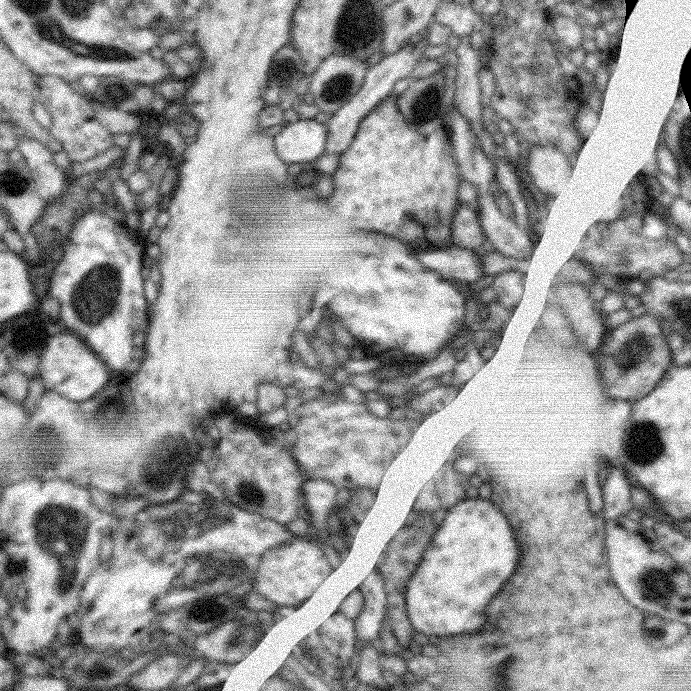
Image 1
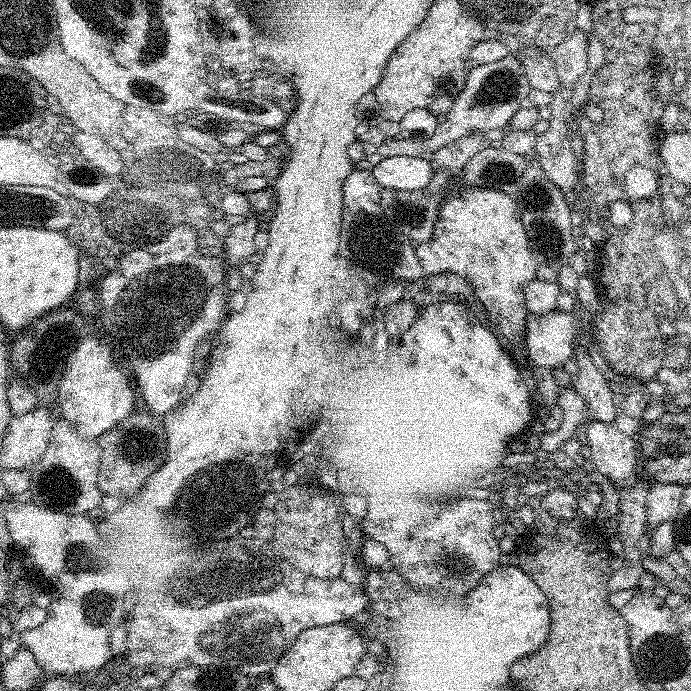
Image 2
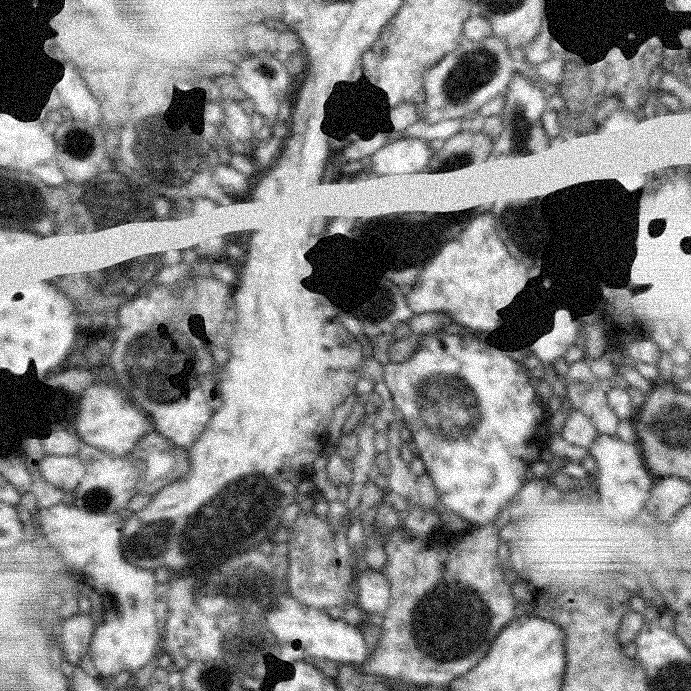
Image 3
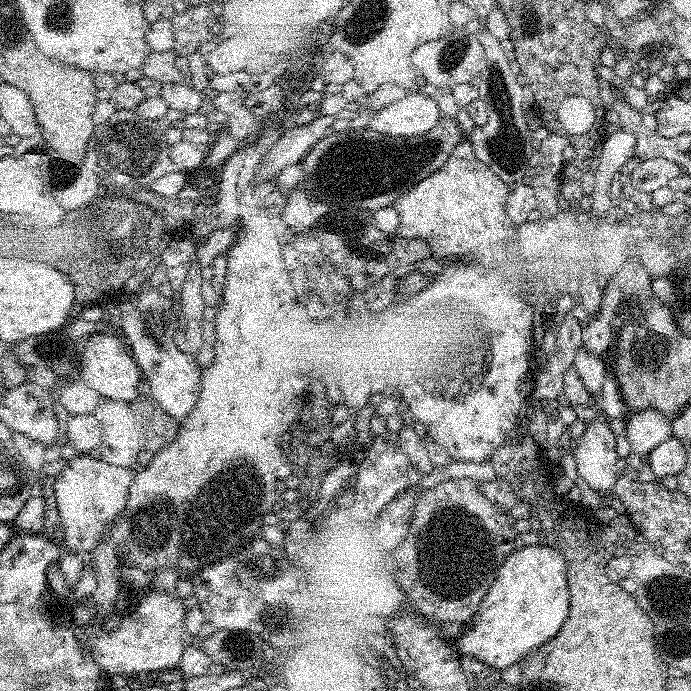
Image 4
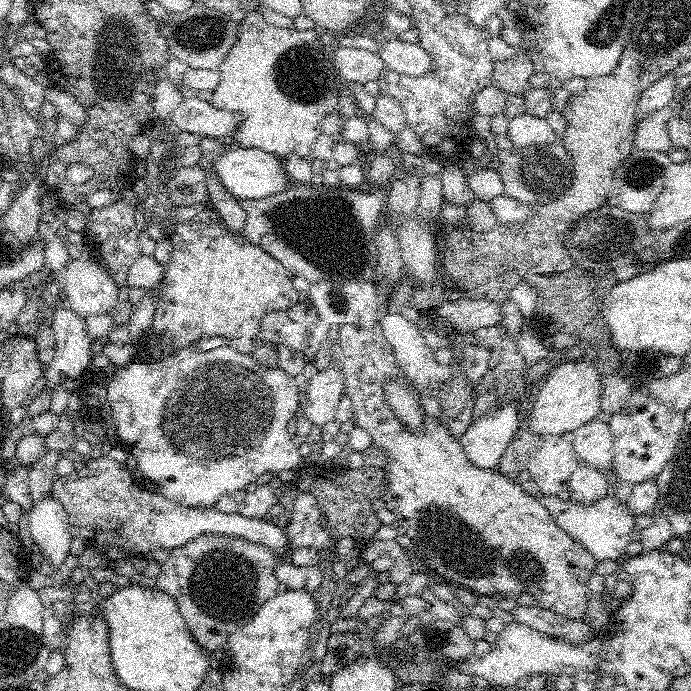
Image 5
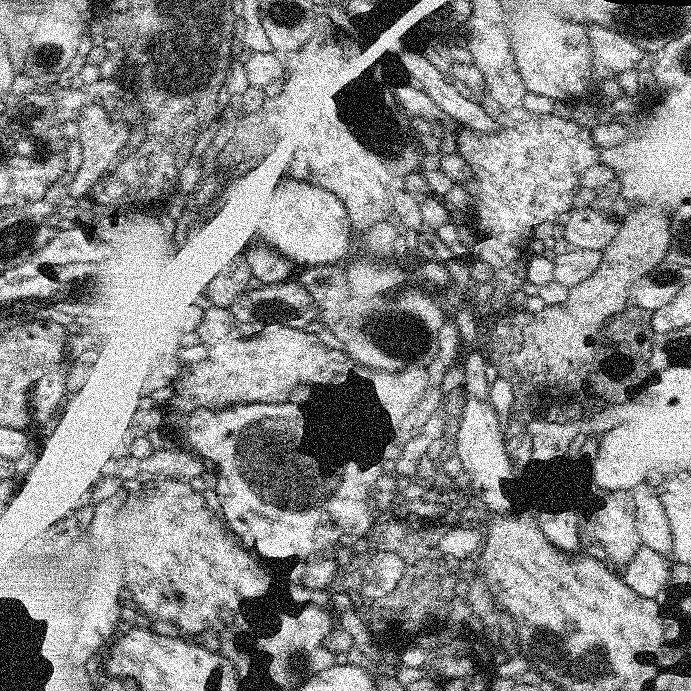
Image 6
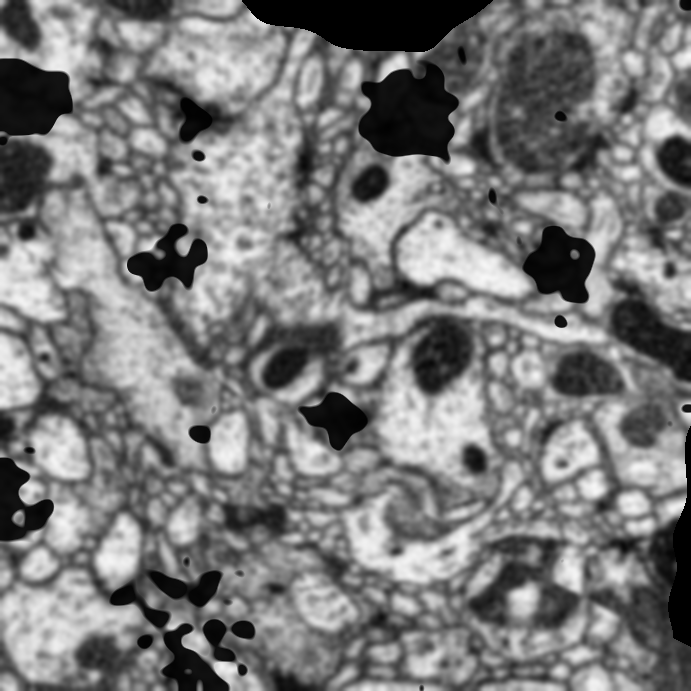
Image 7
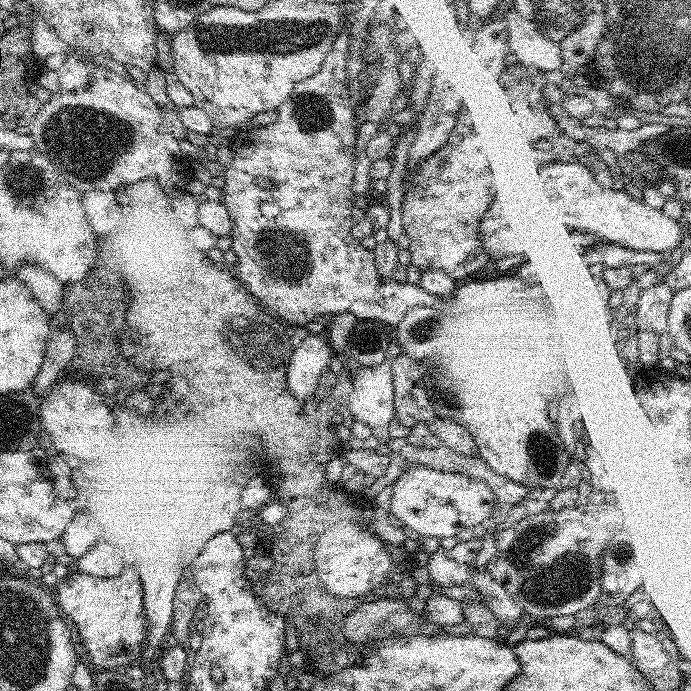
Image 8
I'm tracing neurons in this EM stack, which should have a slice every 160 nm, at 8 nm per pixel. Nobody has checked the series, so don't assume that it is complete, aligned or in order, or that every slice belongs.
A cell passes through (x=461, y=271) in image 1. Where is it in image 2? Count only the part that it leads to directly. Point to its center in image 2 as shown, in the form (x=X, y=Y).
(x=547, y=342)

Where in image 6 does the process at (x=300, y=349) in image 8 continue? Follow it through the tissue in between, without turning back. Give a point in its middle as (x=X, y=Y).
(x=483, y=450)

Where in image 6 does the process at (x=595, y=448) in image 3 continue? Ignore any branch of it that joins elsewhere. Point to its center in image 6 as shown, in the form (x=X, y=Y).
(x=96, y=614)

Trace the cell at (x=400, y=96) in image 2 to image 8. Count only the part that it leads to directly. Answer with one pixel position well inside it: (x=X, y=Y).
(x=444, y=201)

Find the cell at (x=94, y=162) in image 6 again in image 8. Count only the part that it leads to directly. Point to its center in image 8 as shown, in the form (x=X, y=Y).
(x=622, y=141)

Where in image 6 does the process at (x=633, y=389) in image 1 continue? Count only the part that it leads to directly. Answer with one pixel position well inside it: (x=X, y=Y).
(x=20, y=376)

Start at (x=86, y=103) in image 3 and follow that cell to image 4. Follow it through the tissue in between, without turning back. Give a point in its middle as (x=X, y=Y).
(x=15, y=106)

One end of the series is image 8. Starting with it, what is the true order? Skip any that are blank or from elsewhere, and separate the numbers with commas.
8, 7, 6, 5, 4, 3, 2, 1

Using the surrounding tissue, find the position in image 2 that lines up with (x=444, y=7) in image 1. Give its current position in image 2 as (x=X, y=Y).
(x=548, y=73)

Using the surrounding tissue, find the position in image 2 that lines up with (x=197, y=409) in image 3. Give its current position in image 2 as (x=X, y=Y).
(x=178, y=386)

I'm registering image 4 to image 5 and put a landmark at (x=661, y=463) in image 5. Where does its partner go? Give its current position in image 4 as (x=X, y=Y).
(x=19, y=437)

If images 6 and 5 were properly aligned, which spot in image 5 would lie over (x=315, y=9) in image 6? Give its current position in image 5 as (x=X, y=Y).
(x=244, y=19)

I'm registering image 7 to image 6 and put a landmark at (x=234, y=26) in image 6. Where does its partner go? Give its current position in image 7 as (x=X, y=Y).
(x=493, y=125)

